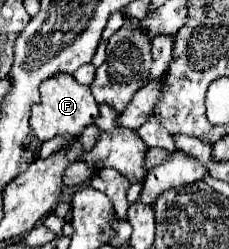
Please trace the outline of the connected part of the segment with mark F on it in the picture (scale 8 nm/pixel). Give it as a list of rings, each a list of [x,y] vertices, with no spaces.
[[[70,74],[50,76],[40,84],[40,94],[42,94],[42,102],[40,106],[32,108],[32,116],[30,116],[30,128],[34,130],[40,142],[46,142],[62,134],[78,134],[86,124],[98,118],[98,104],[90,88],[78,84]]]

